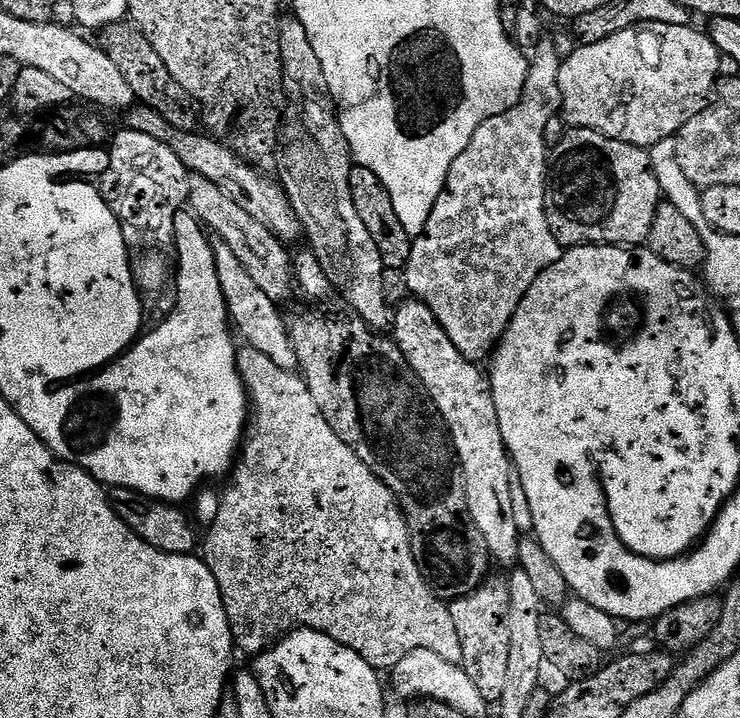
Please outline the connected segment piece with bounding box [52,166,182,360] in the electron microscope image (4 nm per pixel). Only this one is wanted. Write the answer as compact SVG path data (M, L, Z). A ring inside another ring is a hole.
M86 166L86 170L80 172L67 172L64 176L56 176L52 184L58 186L70 186L71 184L80 184L80 188L92 188L96 192L96 200L104 204L104 208L111 208L108 216L116 220L116 228L120 228L120 245L124 248L124 265L128 267L130 282L132 282L132 296L136 296L136 312L140 312L140 320L136 320L136 332L128 336L128 344L120 348L120 352L115 352L112 360L120 356L120 360L128 360L132 352L145 350L138 344L138 324L164 324L168 325L168 320L176 316L176 308L180 308L180 236L176 232L176 225L168 231L168 236L164 240L136 240L132 232L128 232L128 224L124 224L124 216L114 216L114 209L110 202L106 202L106 192L104 192L104 180L102 166Z

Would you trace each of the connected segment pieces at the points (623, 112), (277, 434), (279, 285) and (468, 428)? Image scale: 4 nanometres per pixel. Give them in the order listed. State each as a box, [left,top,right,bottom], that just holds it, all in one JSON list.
[[558,23,720,148],[202,346,463,670],[187,176,294,302],[390,298,522,570]]

